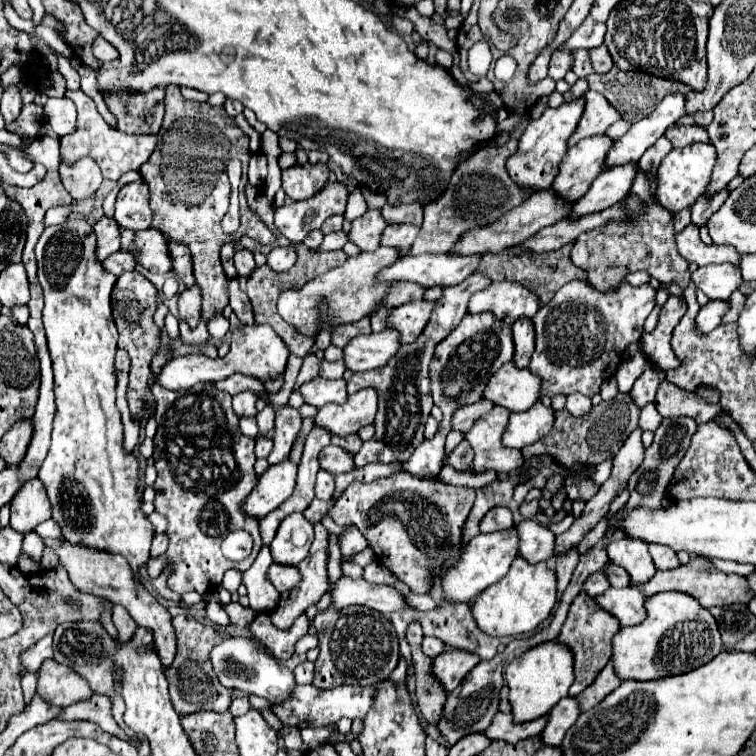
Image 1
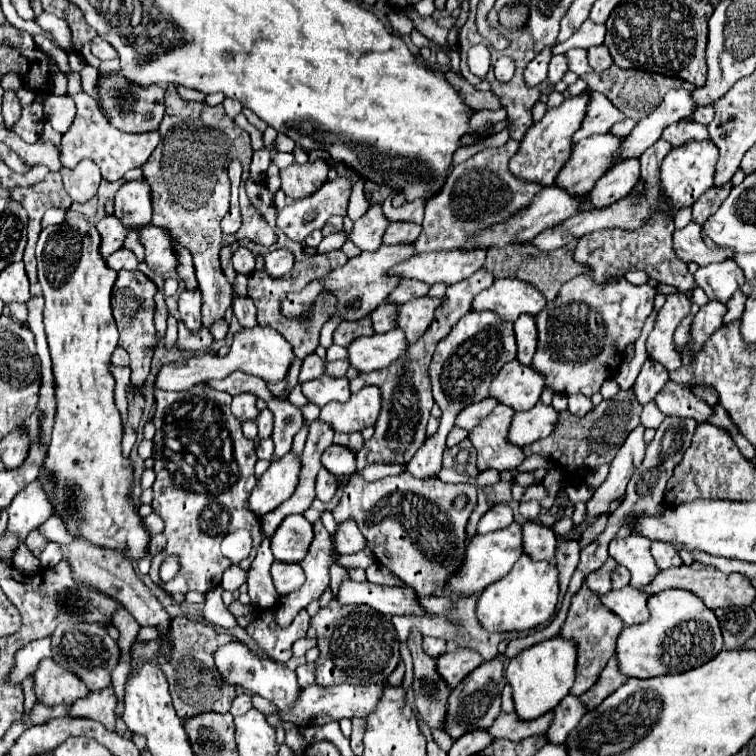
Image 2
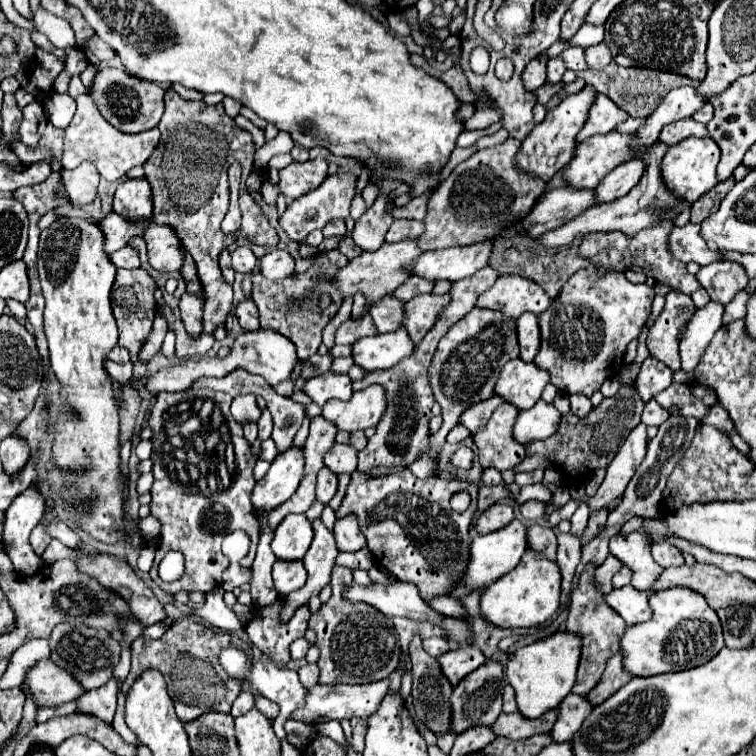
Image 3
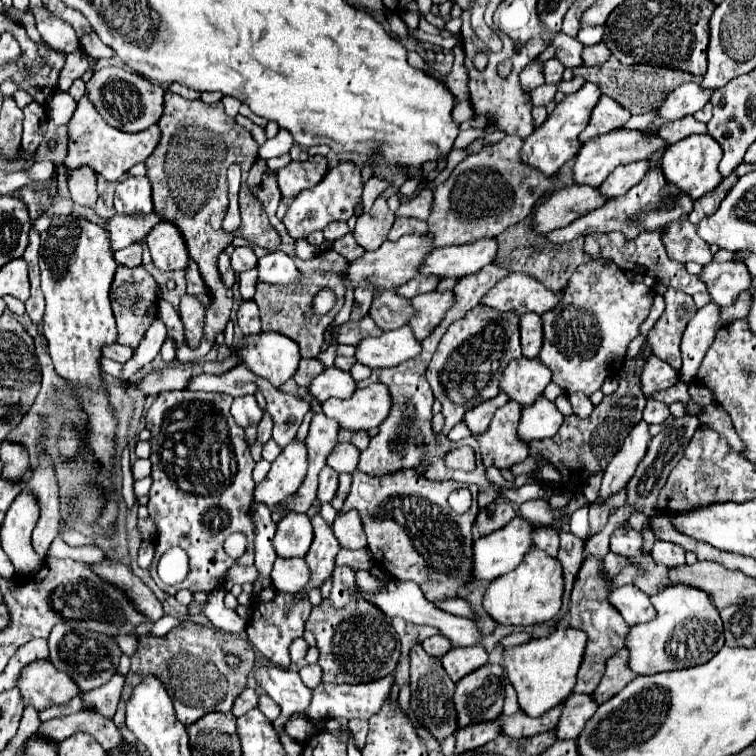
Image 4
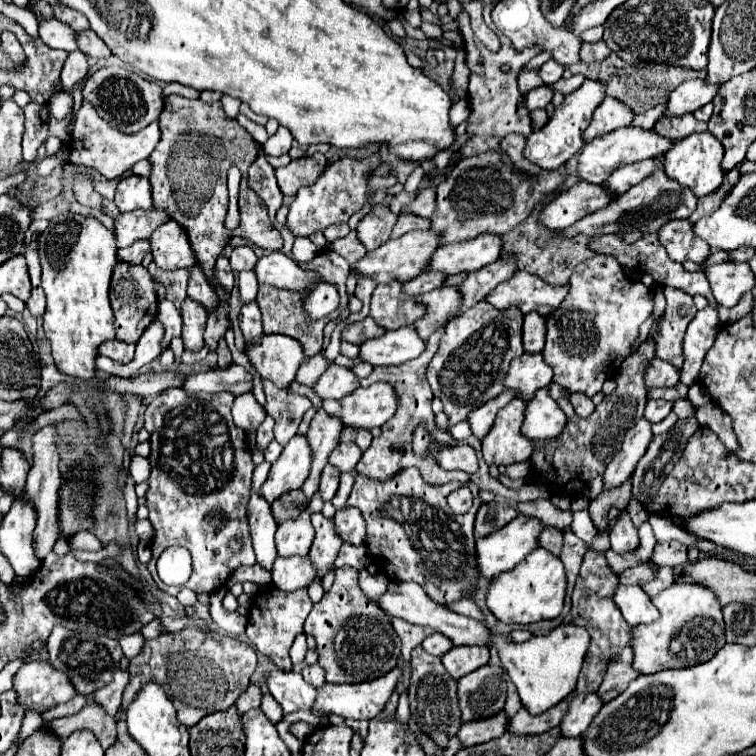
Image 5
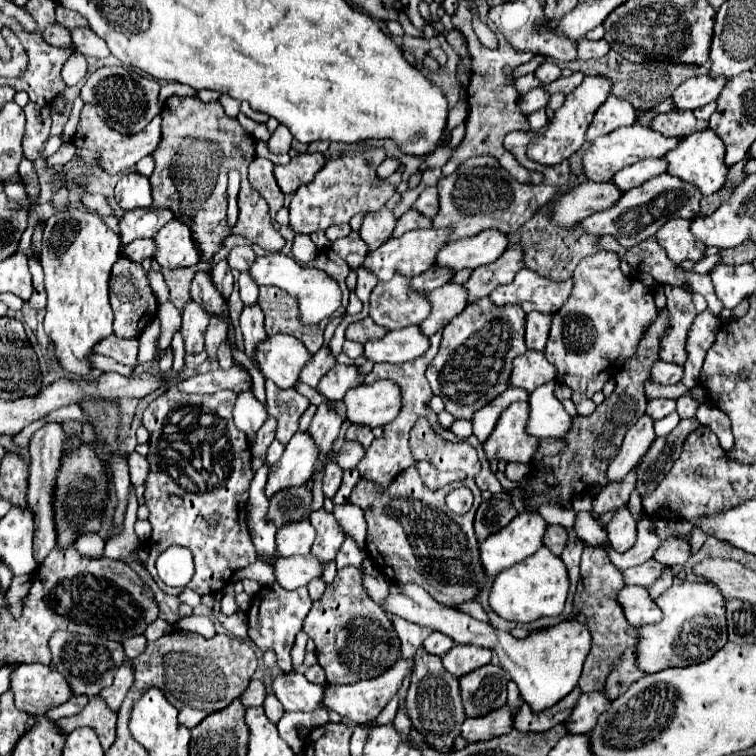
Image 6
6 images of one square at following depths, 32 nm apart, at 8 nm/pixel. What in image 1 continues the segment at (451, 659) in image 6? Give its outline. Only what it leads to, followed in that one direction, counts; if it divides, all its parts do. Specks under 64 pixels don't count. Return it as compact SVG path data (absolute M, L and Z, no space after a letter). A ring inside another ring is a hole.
M448 650L432 660L432 676L442 684L446 694L450 694L464 676L478 664L478 656L464 650Z

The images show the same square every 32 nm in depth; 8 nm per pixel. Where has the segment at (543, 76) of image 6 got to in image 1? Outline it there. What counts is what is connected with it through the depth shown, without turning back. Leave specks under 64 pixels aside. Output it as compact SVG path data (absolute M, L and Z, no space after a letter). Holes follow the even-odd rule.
M556 50L550 60L550 76L554 80L562 80L566 72L572 70L572 64L574 64L572 50Z

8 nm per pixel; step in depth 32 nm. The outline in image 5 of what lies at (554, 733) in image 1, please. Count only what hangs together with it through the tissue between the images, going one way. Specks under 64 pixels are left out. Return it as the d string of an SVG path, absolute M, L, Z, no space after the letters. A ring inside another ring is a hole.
M574 694L568 710L560 722L560 734L564 738L578 738L586 726L590 726L594 714L602 708L602 700L596 694Z

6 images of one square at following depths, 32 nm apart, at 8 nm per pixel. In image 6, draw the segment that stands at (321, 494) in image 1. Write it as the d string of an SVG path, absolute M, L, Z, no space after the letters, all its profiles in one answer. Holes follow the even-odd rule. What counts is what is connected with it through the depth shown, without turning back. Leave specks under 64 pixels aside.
M328 462L324 466L324 478L322 478L322 490L324 490L324 498L332 498L342 482L342 470L338 470L338 466L334 466L334 462Z

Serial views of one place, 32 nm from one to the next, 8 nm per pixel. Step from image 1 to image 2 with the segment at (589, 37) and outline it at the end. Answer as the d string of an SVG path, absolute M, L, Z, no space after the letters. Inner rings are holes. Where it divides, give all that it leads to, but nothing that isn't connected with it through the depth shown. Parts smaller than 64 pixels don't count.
M590 18L562 44L554 46L554 54L572 50L572 48L592 48L592 46L600 46L604 42L604 34L606 34L606 26L604 24L594 24L590 22Z

